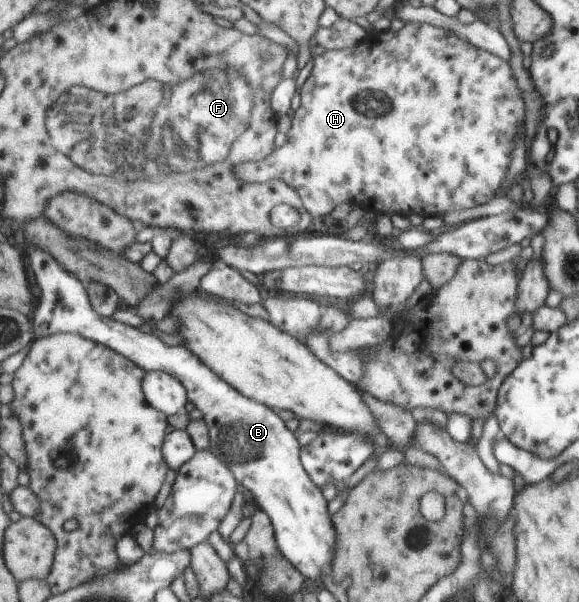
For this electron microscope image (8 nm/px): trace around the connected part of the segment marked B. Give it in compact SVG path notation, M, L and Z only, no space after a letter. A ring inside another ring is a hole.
M27 242L20 243L22 250L28 256L28 265L31 275L34 276L35 288L37 288L38 309L34 313L33 325L35 337L43 338L59 333L73 333L91 339L99 344L104 344L110 349L116 350L130 361L136 362L140 369L146 373L152 371L162 371L177 378L187 388L188 401L202 413L201 420L206 424L210 443L208 450L210 453L223 458L224 462L235 474L236 481L252 495L255 505L259 510L264 511L270 518L271 525L274 527L275 543L278 549L290 564L299 570L300 575L306 579L316 579L322 575L322 567L330 563L332 555L332 545L334 545L334 531L330 525L330 519L326 515L326 501L322 499L320 491L316 489L315 483L308 477L299 458L299 445L296 435L288 430L284 422L272 410L252 398L247 398L228 385L219 375L212 373L188 349L181 345L164 345L158 337L151 333L142 333L136 327L124 325L120 321L114 321L113 317L102 317L92 307L91 297L88 295L87 286L80 278L76 277L71 270L64 269L60 262L52 257L51 253L46 253L43 249L38 249Z

